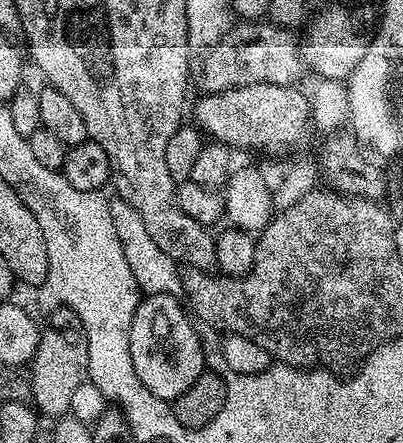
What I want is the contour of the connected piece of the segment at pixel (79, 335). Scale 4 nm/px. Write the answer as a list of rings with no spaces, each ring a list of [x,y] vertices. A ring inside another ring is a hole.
[[[59,307],[49,316],[50,322],[41,326],[39,345],[28,368],[32,379],[33,404],[43,414],[46,412],[50,419],[57,419],[70,413],[76,387],[88,381],[88,339],[80,319],[71,309]]]

